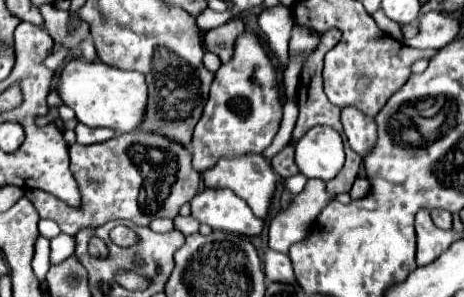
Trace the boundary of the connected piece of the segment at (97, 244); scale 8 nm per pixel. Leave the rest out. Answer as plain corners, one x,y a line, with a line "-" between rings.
92,238
92,242
88,244
88,252
96,258
108,258
108,248
104,246
104,242
100,238

